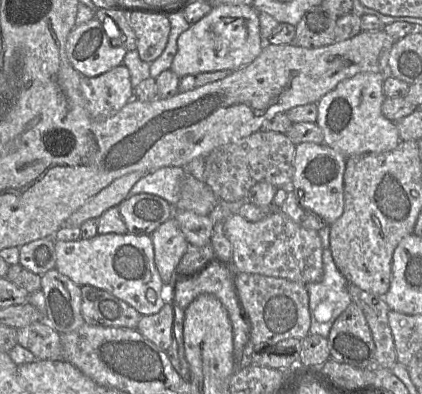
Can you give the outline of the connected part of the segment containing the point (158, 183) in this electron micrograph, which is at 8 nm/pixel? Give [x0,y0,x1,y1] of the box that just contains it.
[129,167,185,207]

